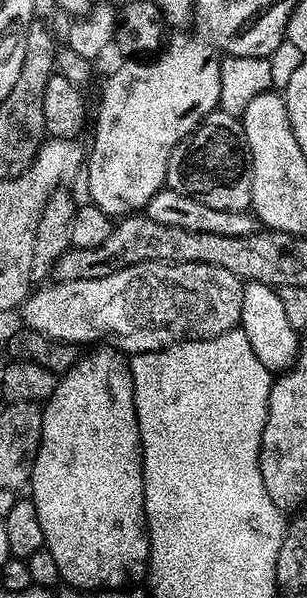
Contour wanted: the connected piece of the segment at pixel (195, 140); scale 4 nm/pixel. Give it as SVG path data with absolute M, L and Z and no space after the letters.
M215 111L207 115L201 125L193 133L184 138L172 151L168 159L166 185L180 191L192 199L200 199L200 203L208 203L208 207L220 207L228 211L246 211L250 209L250 148L244 135L241 120L230 113Z

